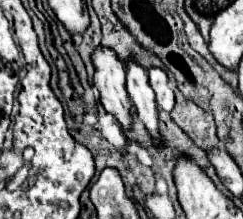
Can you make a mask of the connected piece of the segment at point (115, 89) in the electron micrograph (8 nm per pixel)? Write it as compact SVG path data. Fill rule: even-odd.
M96 46L92 52L94 64L94 86L100 92L100 102L106 112L114 114L124 130L130 130L130 98L126 92L126 72L124 64L114 54L114 50L104 50L104 46Z

